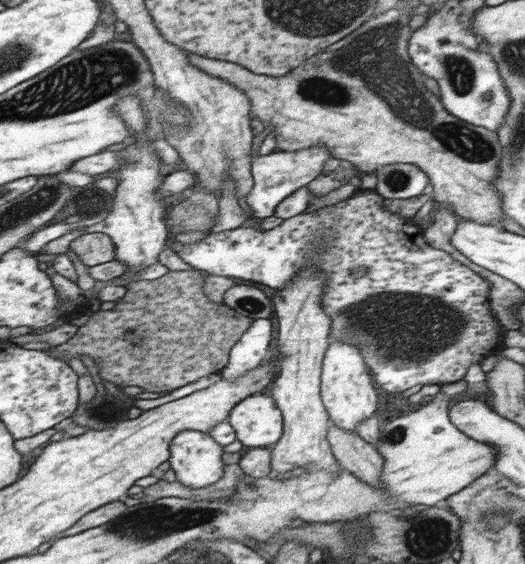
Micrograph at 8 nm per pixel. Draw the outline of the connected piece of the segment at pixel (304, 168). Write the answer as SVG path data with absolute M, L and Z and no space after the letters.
M313 145L307 149L291 152L274 151L269 155L256 157L251 167L253 188L246 196L253 215L262 220L273 216L285 197L291 196L299 188L312 183L321 175L326 162L331 159L333 157L325 145Z

